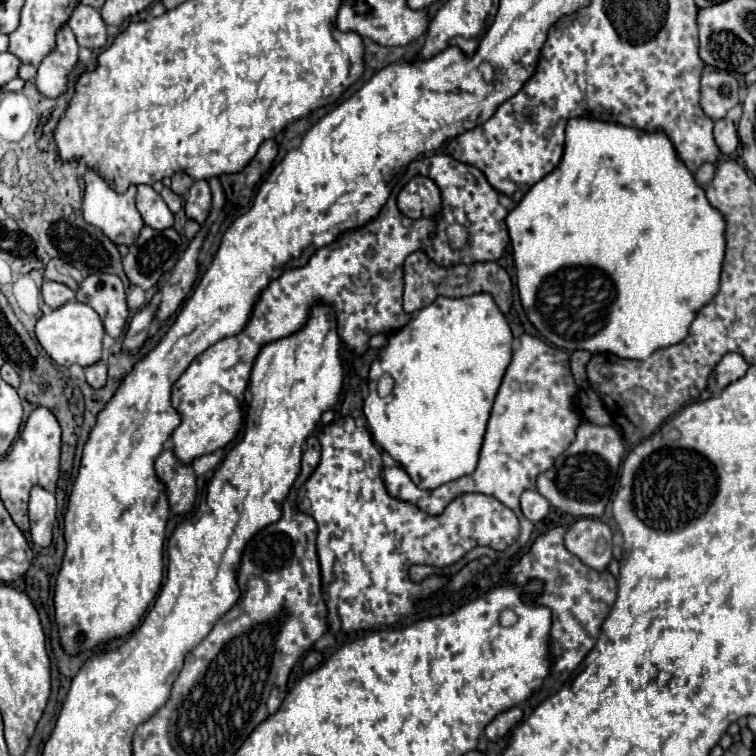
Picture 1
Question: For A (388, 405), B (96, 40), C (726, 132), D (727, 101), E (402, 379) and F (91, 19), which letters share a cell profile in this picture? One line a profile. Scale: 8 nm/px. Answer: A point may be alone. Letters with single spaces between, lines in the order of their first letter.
A E
B F
C
D

